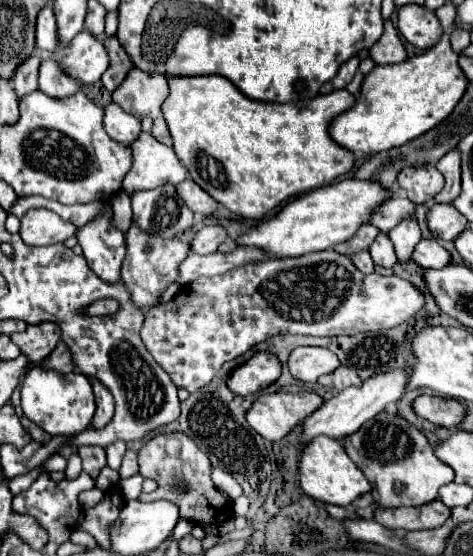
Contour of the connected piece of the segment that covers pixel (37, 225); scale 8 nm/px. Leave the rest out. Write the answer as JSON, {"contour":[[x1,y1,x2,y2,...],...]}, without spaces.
{"contour":[[37,208,37,210,27,210,23,214,19,236,23,238,25,244,49,246,49,244,65,242,69,236,75,234,75,230,77,228,73,224,59,220,55,212,47,208]]}

